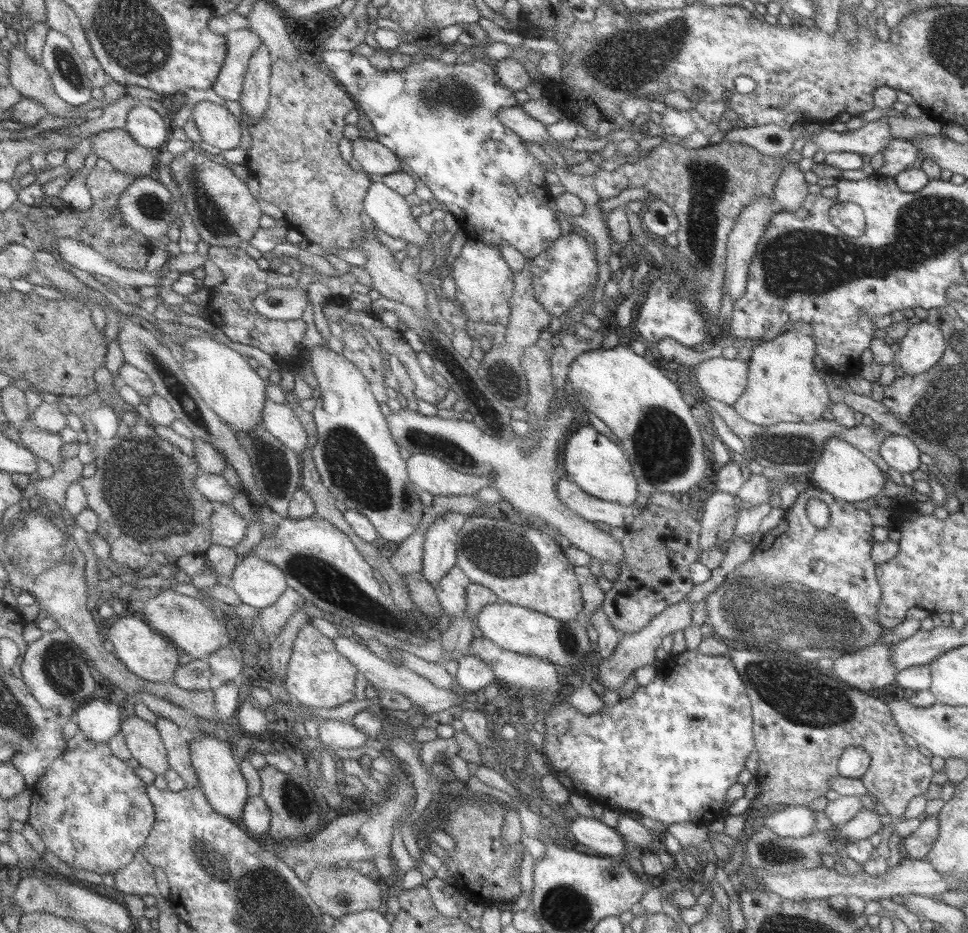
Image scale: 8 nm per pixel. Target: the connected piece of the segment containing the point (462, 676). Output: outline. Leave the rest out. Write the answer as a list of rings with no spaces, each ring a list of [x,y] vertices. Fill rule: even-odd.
[[[473,654],[462,658],[459,662],[456,681],[471,695],[489,685],[498,685],[494,670]]]

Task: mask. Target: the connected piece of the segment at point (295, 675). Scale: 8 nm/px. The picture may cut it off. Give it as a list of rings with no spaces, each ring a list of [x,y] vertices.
[[[309,621],[299,630],[284,682],[288,694],[297,698],[300,706],[312,710],[329,709],[355,701],[357,671],[357,666],[336,649],[333,640],[323,636],[321,630],[317,630],[315,624]]]

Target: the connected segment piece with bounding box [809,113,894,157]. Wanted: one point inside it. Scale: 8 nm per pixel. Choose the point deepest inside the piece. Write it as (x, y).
(871, 138)

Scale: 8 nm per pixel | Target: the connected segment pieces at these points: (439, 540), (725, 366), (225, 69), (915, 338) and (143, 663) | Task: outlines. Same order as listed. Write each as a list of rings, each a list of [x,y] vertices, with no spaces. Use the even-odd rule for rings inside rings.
[[[444,512],[437,515],[424,536],[423,576],[436,586],[458,561],[460,530],[468,521],[468,515]]]
[[[722,357],[701,361],[690,368],[694,386],[701,395],[731,406],[743,393],[746,371],[746,363]]]
[[[248,26],[229,30],[225,35],[229,46],[228,53],[212,90],[234,106],[244,92],[245,75],[251,57],[260,47],[262,40],[258,33]]]
[[[925,320],[910,325],[897,343],[899,352],[894,354],[894,364],[899,365],[904,376],[915,376],[929,371],[939,361],[945,347],[940,328]]]
[[[127,613],[115,619],[109,627],[107,637],[113,645],[118,659],[133,674],[149,682],[172,682],[174,674],[179,668],[182,652],[164,635],[157,634],[157,630],[151,624]]]

